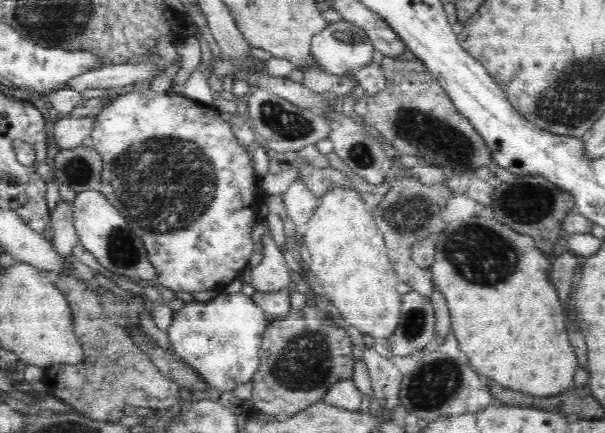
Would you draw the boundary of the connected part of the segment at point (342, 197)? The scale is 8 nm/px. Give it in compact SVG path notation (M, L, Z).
M355 186L333 187L319 198L319 208L301 228L311 257L307 272L320 290L325 288L322 293L339 308L346 325L385 341L398 325L402 296L395 289L399 277L387 254L384 236Z

